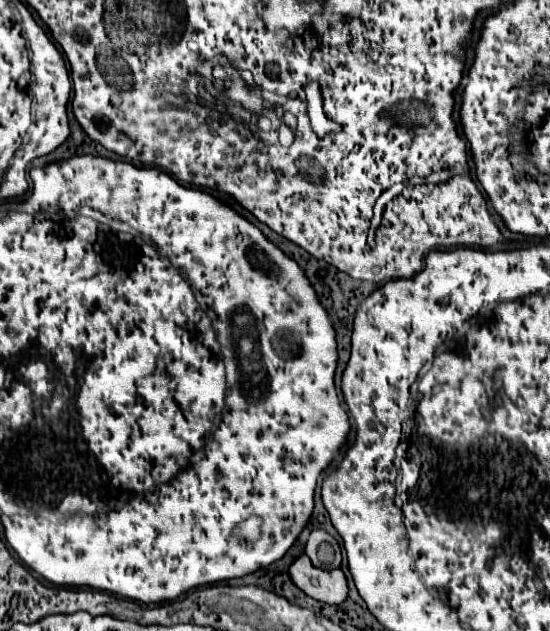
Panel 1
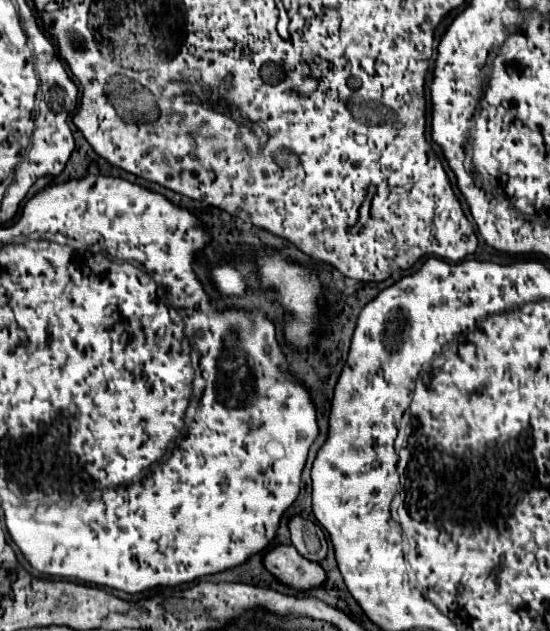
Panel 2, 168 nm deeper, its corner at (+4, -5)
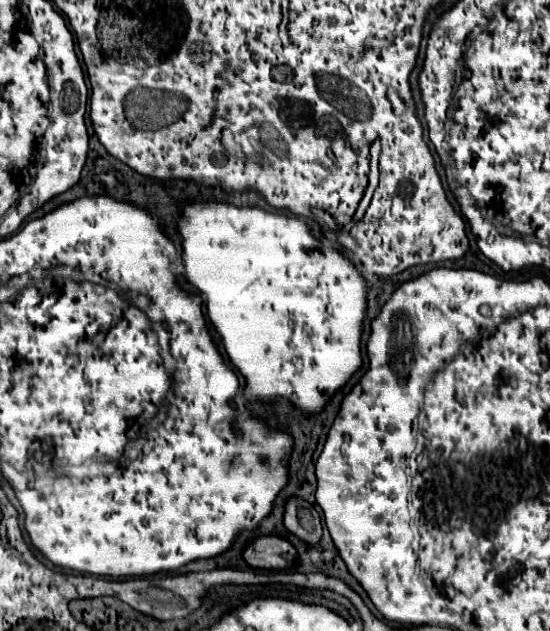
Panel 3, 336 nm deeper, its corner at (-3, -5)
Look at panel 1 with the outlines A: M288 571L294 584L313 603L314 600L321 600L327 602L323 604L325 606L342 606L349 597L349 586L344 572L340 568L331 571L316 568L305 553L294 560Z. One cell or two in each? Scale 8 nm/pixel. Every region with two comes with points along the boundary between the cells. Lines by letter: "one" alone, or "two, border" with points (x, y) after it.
A: one

